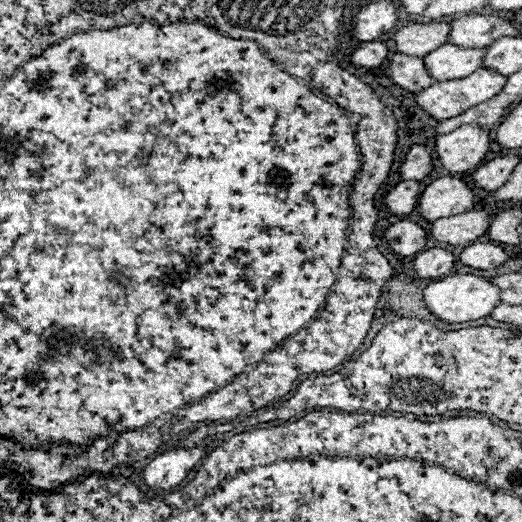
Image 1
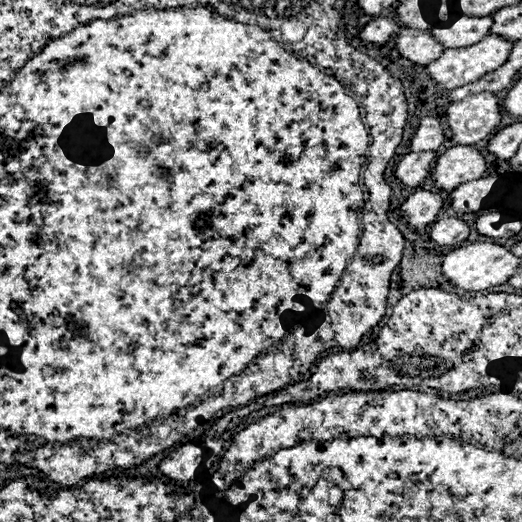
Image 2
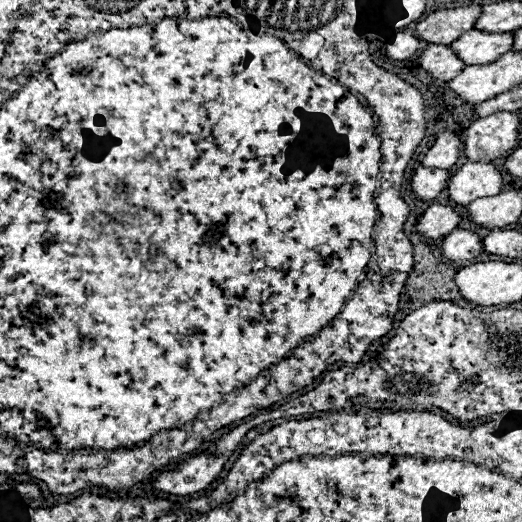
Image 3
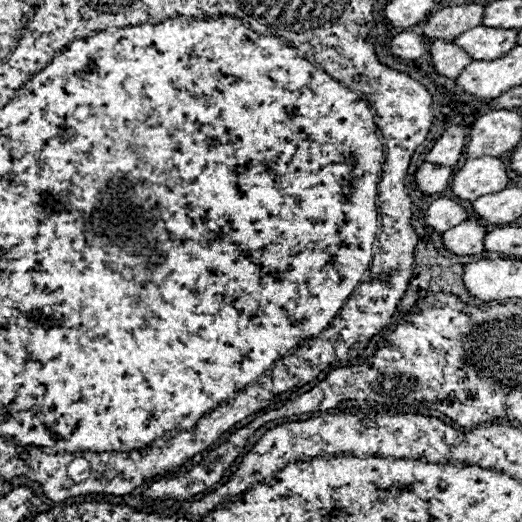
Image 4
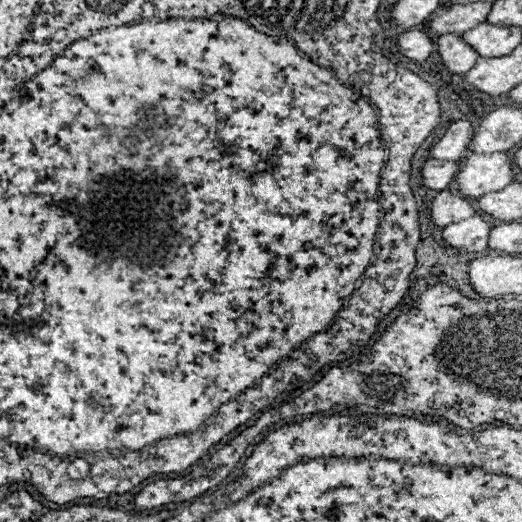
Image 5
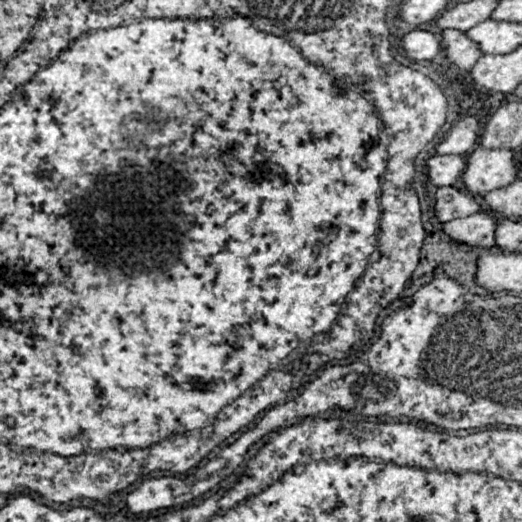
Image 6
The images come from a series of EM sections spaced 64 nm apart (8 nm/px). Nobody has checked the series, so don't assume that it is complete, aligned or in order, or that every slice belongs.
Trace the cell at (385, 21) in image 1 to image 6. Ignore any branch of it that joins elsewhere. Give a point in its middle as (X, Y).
(426, 4)

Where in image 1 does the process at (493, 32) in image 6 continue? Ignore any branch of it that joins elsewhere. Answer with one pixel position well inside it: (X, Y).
(448, 62)

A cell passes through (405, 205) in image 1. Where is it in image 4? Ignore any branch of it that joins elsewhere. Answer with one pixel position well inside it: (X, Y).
(431, 178)

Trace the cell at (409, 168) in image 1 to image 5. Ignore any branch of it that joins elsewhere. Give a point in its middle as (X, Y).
(453, 146)

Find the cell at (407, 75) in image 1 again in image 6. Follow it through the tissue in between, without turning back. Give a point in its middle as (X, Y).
(460, 50)

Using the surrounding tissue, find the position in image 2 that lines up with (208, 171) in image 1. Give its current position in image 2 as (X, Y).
(214, 156)

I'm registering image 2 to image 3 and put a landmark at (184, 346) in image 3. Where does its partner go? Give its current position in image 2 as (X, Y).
(178, 336)

